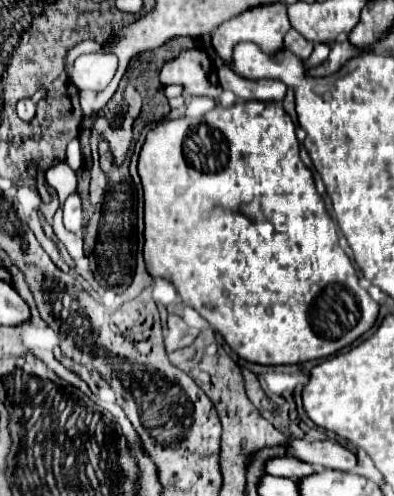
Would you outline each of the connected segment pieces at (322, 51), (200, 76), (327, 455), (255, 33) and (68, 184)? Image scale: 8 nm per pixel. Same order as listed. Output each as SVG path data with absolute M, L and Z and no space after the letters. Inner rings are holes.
M315 44L311 56L305 60L305 68L315 68L319 64L323 64L329 56L329 46L327 44Z
M185 50L163 66L159 78L165 86L183 84L185 92L193 96L219 98L223 92L215 74L215 66L203 50Z
M297 438L297 440L289 442L287 452L291 452L297 460L307 462L311 466L343 470L343 472L351 472L357 466L355 454L349 452L345 446L331 442L331 440L309 442L305 438Z
M281 2L261 4L261 6L255 6L251 10L245 10L239 18L231 18L231 20L223 22L213 34L213 48L215 48L217 56L221 56L223 60L229 60L233 46L241 40L245 40L245 42L249 40L249 42L255 42L257 46L261 46L263 52L271 54L271 52L277 52L277 50L283 48L283 36L287 34L289 28L291 28L291 24L289 24L289 18L287 18L285 4L281 4Z
M61 162L57 166L51 166L45 176L47 176L49 186L53 186L57 190L59 202L63 206L65 198L71 196L71 194L75 194L75 190L77 190L77 174L69 168L67 162Z

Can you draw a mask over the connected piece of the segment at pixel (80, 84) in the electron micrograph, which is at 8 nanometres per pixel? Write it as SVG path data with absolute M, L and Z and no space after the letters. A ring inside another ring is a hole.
M93 52L93 54L81 54L73 64L73 68L69 72L71 82L79 88L79 90L93 90L93 92L101 92L107 86L105 82L105 74L109 72L113 80L115 72L117 72L119 60L115 54L103 54L103 52Z

